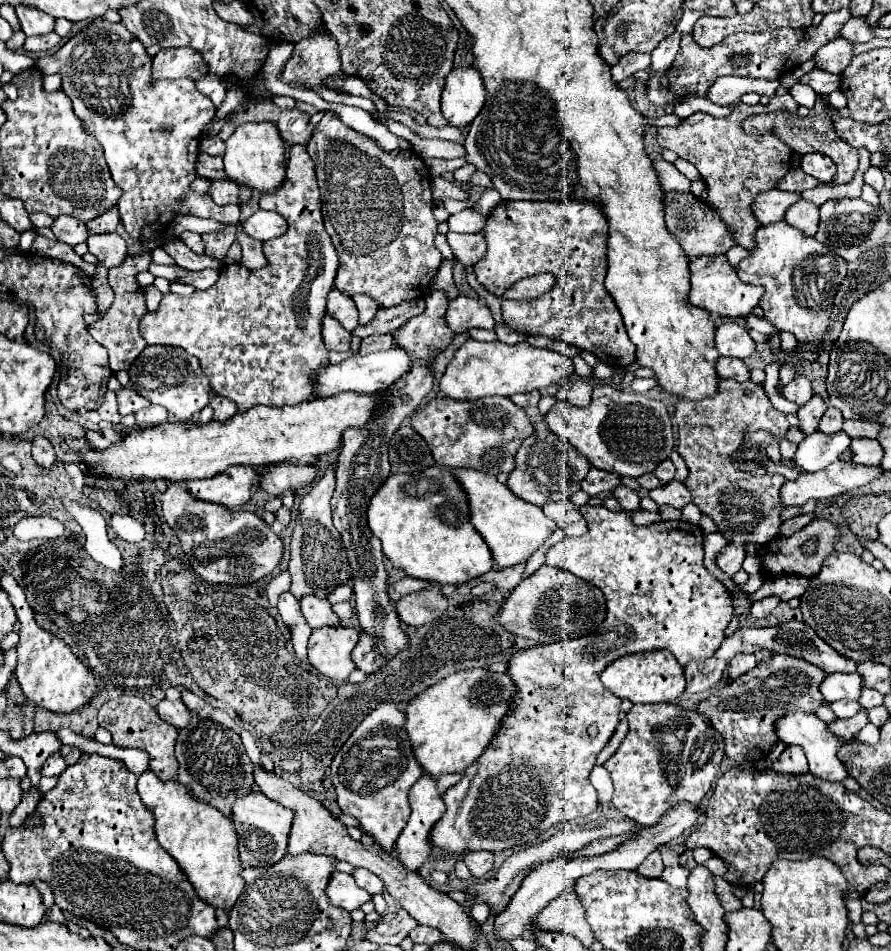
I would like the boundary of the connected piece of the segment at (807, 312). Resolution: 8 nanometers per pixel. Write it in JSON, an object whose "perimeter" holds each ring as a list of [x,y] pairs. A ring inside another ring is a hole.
{"perimeter":[[[786,222],[760,226],[756,242],[758,246],[752,250],[752,256],[744,258],[736,266],[736,272],[742,282],[764,286],[764,296],[760,298],[764,318],[778,332],[794,334],[800,344],[822,342],[832,316],[832,298],[848,274],[846,260]]]}

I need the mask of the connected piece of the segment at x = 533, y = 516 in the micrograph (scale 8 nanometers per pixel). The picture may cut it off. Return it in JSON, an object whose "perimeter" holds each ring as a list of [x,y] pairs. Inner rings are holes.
{"perimeter":[[[456,468],[452,472],[456,478],[460,478],[460,484],[464,484],[470,502],[472,524],[484,536],[494,556],[494,562],[500,568],[510,568],[526,562],[538,550],[538,546],[542,546],[554,532],[556,522],[544,516],[542,508],[514,496],[506,484],[500,484],[496,480],[496,476],[482,474],[476,470],[462,470],[462,468]]]}

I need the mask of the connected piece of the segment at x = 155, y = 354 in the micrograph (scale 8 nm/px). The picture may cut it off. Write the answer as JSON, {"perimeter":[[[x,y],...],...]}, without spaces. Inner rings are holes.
{"perimeter":[[[146,346],[144,352],[136,358],[136,364],[132,364],[132,370],[128,374],[130,374],[132,390],[136,390],[152,404],[164,406],[168,414],[178,422],[192,420],[192,416],[198,414],[208,404],[210,398],[208,376],[202,372],[198,358],[190,356],[182,348]]]}

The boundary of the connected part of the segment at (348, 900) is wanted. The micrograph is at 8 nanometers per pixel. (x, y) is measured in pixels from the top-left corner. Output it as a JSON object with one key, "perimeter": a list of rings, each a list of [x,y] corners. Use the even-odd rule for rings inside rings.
{"perimeter":[[[334,872],[328,888],[326,888],[326,894],[330,898],[330,902],[346,912],[354,912],[358,910],[364,902],[372,900],[372,896],[368,892],[364,892],[354,880],[350,874],[344,874],[344,872]]]}

